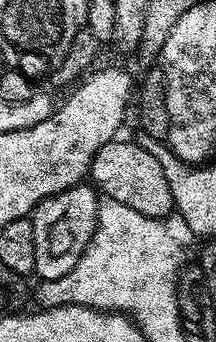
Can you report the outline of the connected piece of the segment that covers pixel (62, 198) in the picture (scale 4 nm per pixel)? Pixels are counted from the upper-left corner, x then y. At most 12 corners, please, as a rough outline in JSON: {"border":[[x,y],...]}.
{"border":[[80,182],[29,220],[34,275],[64,277],[96,227],[99,192]]}

